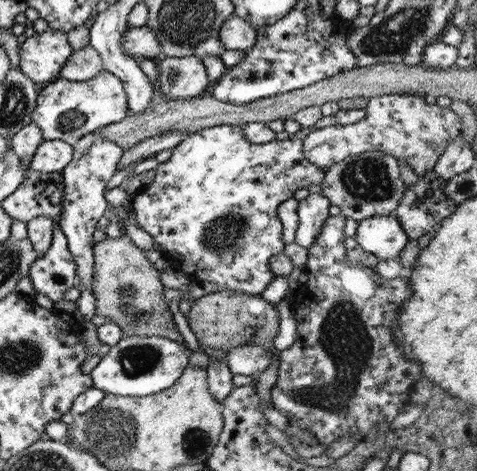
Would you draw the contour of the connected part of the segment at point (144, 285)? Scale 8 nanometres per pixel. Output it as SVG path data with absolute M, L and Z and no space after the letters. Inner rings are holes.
M122 234L117 239L105 237L92 244L93 275L92 296L95 299L95 315L108 317L111 323L122 329L124 337L164 337L182 343L182 337L174 328L171 312L163 301L164 287L159 282L159 271L153 268L143 251Z

